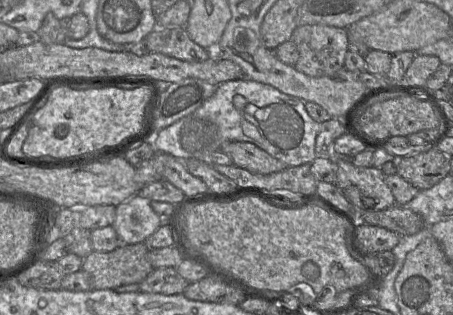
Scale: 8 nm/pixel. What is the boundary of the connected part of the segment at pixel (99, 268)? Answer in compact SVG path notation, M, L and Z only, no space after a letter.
M145 242L121 244L110 252L92 251L82 259L81 269L91 276L95 290L116 289L142 282L153 269Z

